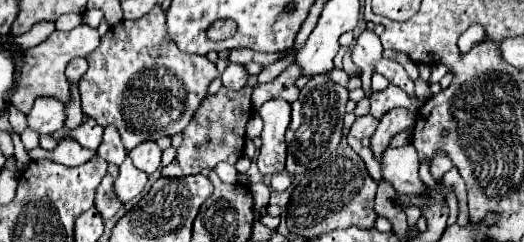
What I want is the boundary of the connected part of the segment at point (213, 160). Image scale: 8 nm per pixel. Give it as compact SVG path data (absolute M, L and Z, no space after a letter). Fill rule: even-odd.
M222 86L214 96L208 96L202 100L200 108L196 110L192 122L184 130L182 146L178 148L176 158L162 168L162 176L166 178L182 178L190 174L200 174L202 170L214 170L218 162L232 160L232 156L238 152L238 158L244 152L244 130L246 122L252 114L250 104L252 88L244 86L240 90L230 90Z

